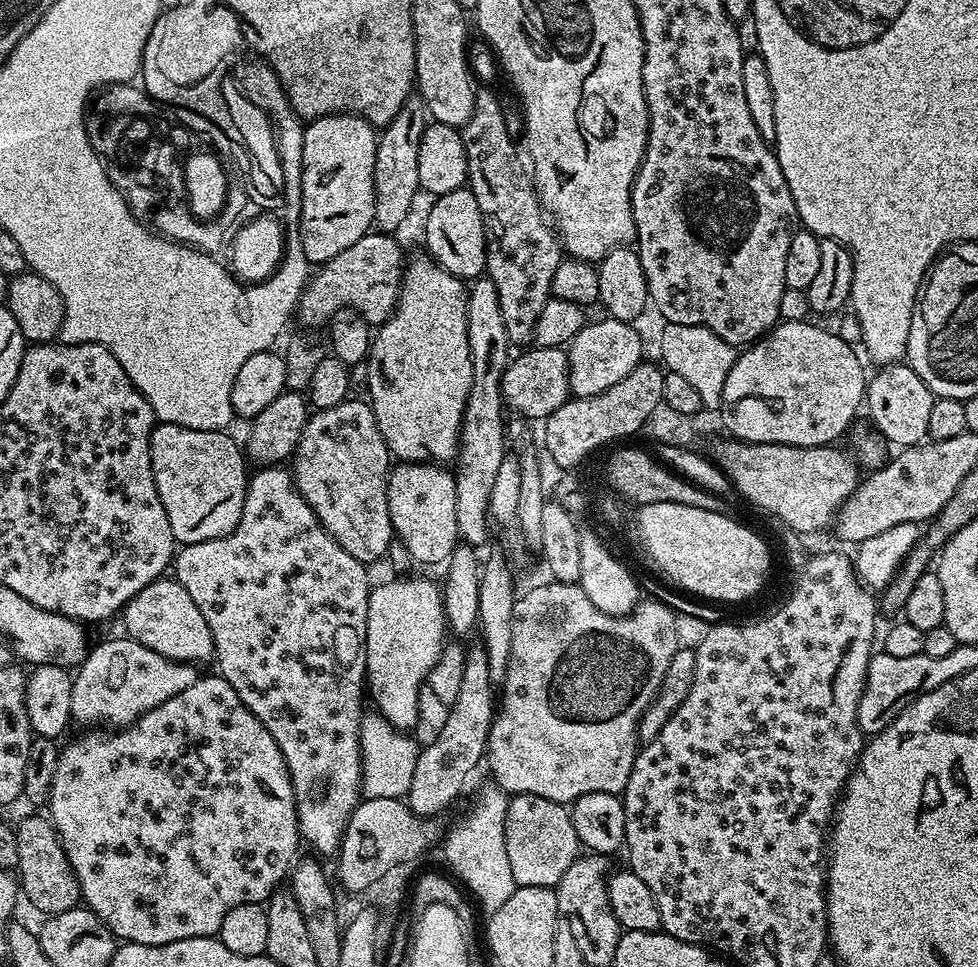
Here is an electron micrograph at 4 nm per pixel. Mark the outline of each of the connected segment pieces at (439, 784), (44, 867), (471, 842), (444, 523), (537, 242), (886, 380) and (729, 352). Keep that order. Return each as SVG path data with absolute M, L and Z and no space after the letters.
M482 646L465 653L462 681L456 702L449 707L446 725L432 744L417 756L406 803L416 816L434 818L462 792L468 776L487 753L490 726L495 716L496 690L488 672L487 654Z
M47 815L28 816L15 825L18 842L18 888L45 917L57 916L81 903L78 878L66 858L66 850L60 841L56 827Z
M495 784L482 787L466 817L449 830L444 844L444 854L449 864L468 886L467 891L479 899L486 914L496 912L516 887L506 853L505 818L508 802L507 793Z
M435 462L397 463L388 473L388 501L395 539L405 544L417 565L443 565L452 557L460 532L455 521L455 475L447 467Z
M481 87L477 91L474 114L464 123L462 135L468 163L466 186L472 191L474 198L478 198L478 210L482 210L484 215L484 237L488 251L484 263L486 276L497 286L497 292L501 298L502 317L510 344L527 345L532 340L532 331L538 322L538 314L542 314L542 308L552 296L552 279L554 270L558 270L562 259L562 245L557 233L553 231L546 219L546 213L540 206L540 199L536 197L536 189L525 165L524 168L520 165L516 144L508 133L508 120L504 117L504 108L500 105L499 98L490 89Z
M907 362L886 364L877 372L880 373L873 380L871 377L866 384L866 412L868 408L875 431L889 445L907 446L921 443L928 434L930 410L934 399L926 382L918 378L912 365Z
M665 323L663 327L660 334L663 365L694 385L705 408L717 409L730 367L738 355L737 349L706 327L686 326L682 323Z

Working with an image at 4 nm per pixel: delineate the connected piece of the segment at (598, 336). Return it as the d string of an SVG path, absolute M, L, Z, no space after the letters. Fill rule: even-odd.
M603 318L585 323L582 330L566 346L568 354L568 366L572 373L573 397L597 396L602 390L610 390L614 382L622 382L630 370L634 370L642 363L640 356L644 352L644 344L640 336L635 332L633 325L627 320L614 320Z

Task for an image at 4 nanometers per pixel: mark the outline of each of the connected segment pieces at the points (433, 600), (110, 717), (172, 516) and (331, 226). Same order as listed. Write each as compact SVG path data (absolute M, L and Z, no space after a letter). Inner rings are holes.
M417 574L397 575L385 584L371 589L366 610L366 692L376 703L375 711L396 729L412 730L418 718L420 689L425 687L432 667L438 662L446 645L446 621L444 619L444 593L441 585L428 576Z
M127 638L89 647L88 655L72 677L72 719L77 725L88 724L84 726L99 725L96 724L99 720L104 726L131 726L142 713L174 698L174 694L186 690L186 686L194 686L198 678L196 668L195 663L174 660Z
M157 423L152 429L150 462L154 474L154 486L158 490L158 498L162 498L172 538L177 545L210 542L228 536L242 518L242 506L246 498L250 472L249 469L244 469L246 456L241 445L239 448L235 438L228 435L227 431L203 432L190 430L186 426L162 423Z
M350 112L323 116L305 127L300 179L300 237L309 265L329 264L373 227L377 139L377 129Z

